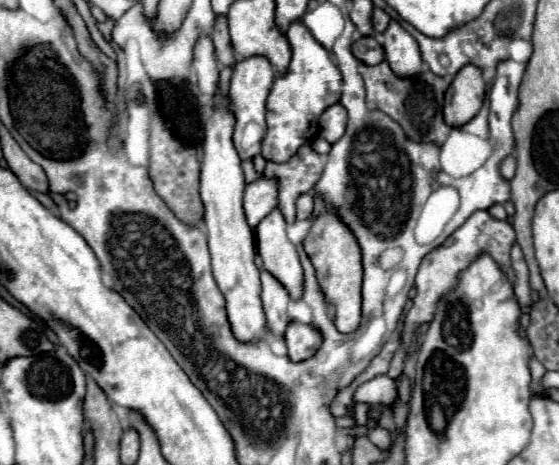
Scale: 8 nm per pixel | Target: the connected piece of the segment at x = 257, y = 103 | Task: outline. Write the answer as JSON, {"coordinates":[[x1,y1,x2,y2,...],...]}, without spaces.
{"coordinates":[[263,55,245,57,245,59,237,61,237,65,233,67,231,89,229,89,229,97,233,101,233,113,235,113,235,119,237,119,235,133,233,133,233,143,235,143,235,149,237,149,237,153,243,161,253,159,257,153,261,153,261,141,263,141,263,135,267,131,265,101,267,101,269,89,273,85,273,79,275,79,273,65]]}

